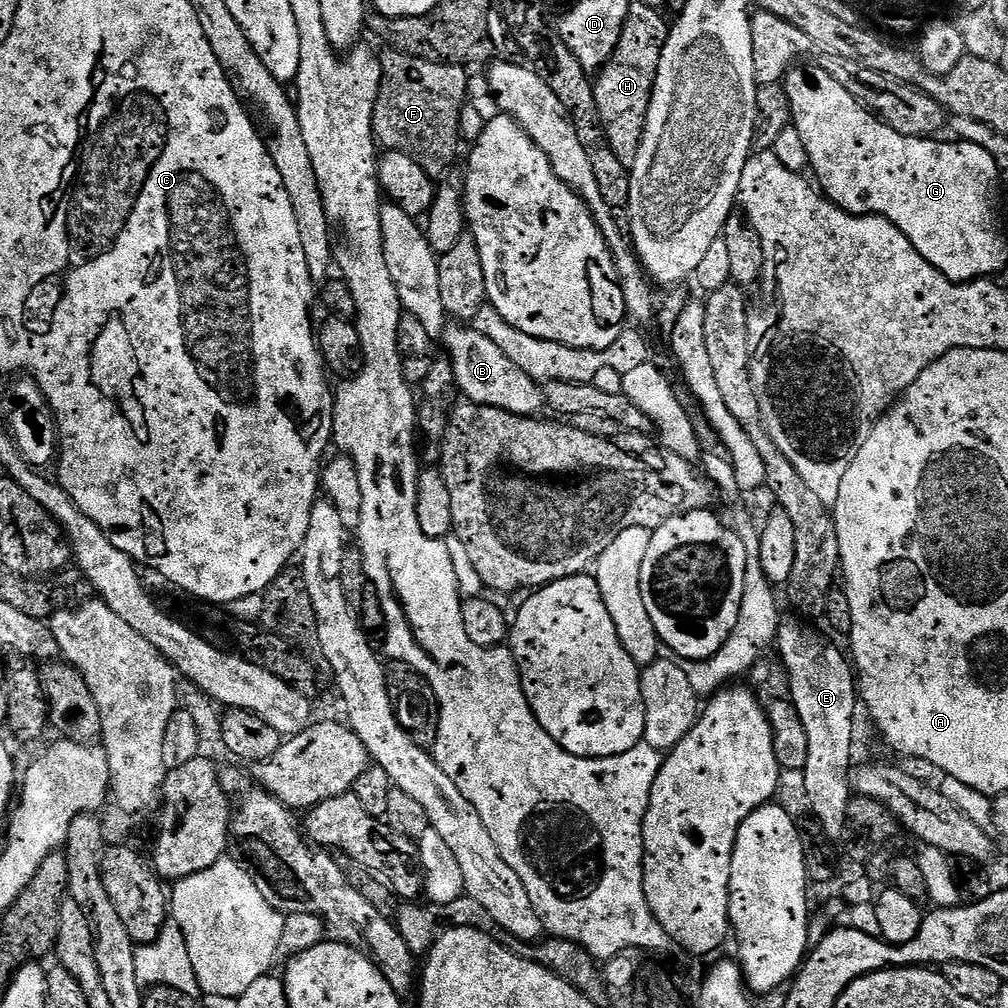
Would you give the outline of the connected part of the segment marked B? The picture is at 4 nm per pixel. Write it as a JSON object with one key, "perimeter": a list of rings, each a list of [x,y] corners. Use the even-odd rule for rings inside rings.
{"perimeter":[[[460,322],[449,323],[444,332],[444,348],[447,359],[452,365],[456,375],[456,386],[461,393],[464,392],[469,401],[474,404],[485,404],[491,408],[501,408],[519,416],[536,416],[542,408],[542,388],[537,381],[530,378],[486,334],[480,332],[479,327],[465,326]]]}

